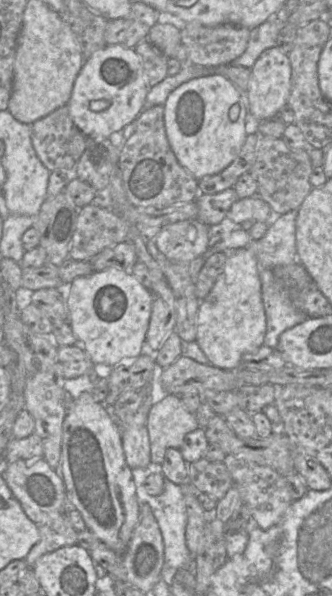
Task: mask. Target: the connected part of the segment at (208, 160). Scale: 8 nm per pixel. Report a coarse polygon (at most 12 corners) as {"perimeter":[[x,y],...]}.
{"perimeter":[[222,75],[164,104],[170,147],[197,180],[223,171],[250,129]]}

